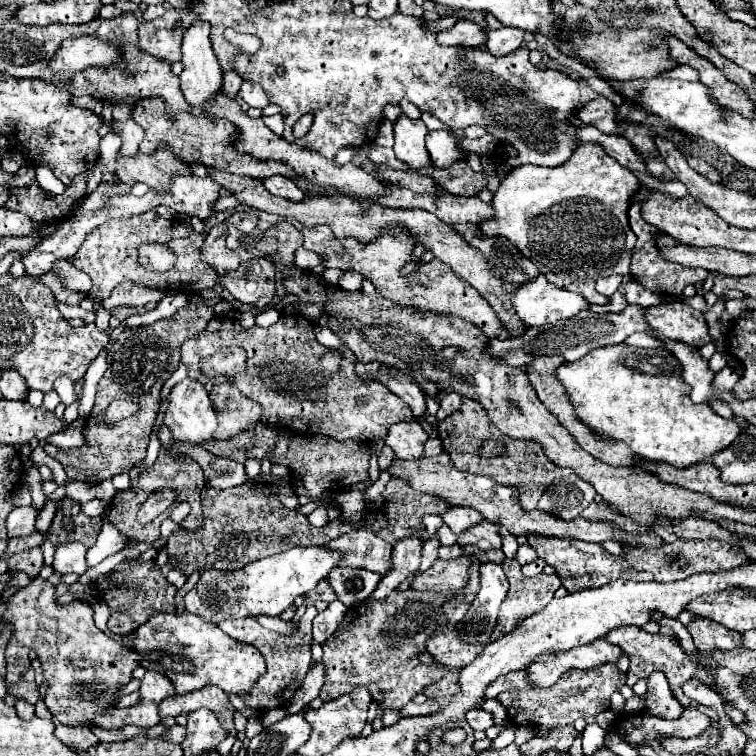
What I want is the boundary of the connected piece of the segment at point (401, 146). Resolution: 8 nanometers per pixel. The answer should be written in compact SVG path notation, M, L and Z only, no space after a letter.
M405 114L397 118L395 126L395 154L399 160L409 164L411 168L421 168L421 166L431 166L427 160L427 148L425 148L425 136L427 136L427 126L421 120L411 120Z

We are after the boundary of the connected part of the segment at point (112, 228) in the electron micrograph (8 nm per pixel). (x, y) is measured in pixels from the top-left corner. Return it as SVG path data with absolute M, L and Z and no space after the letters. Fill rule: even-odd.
M155 210L145 212L141 216L131 216L123 220L113 220L105 222L103 226L95 228L81 248L75 254L73 266L87 272L93 280L93 288L89 292L91 300L105 300L109 298L111 290L119 286L121 282L143 282L149 288L161 288L161 290L189 290L189 292L201 292L205 288L211 288L215 284L216 277L219 277L216 271L200 258L201 247L206 237L206 232L211 228L212 221L203 220L205 225L204 232L201 235L195 233L195 230L189 226L183 226L181 218L163 218ZM143 242L163 242L175 250L175 266L165 272L165 274L147 274L145 268L137 262L137 248Z

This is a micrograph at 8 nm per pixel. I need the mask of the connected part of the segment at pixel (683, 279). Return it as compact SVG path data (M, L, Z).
M633 204L629 208L629 224L631 230L637 236L637 244L633 248L633 256L631 256L631 276L633 280L637 280L641 286L645 286L647 290L661 294L661 296L677 296L683 292L685 286L695 284L695 282L703 282L707 278L707 272L703 272L703 268L695 270L695 268L687 268L675 262L667 262L659 256L659 250L655 248L655 236L659 234L655 228L651 228L651 224L647 226L647 222L641 218L641 208L639 204Z

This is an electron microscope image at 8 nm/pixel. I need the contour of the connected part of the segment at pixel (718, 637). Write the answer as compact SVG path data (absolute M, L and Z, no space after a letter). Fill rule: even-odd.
M695 616L687 630L693 636L699 652L711 652L711 648L743 648L739 632L729 630L723 624L715 624L713 620L707 620L703 616Z

